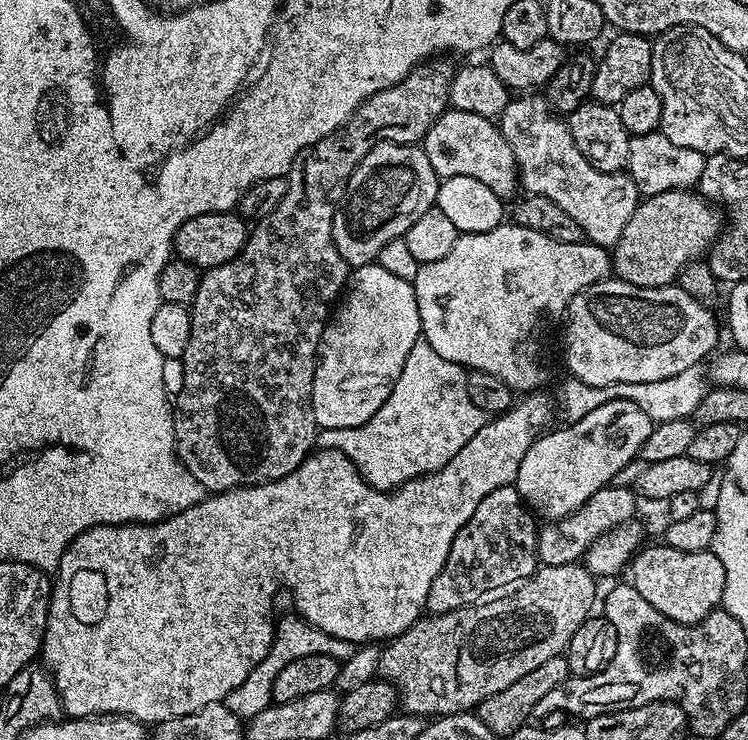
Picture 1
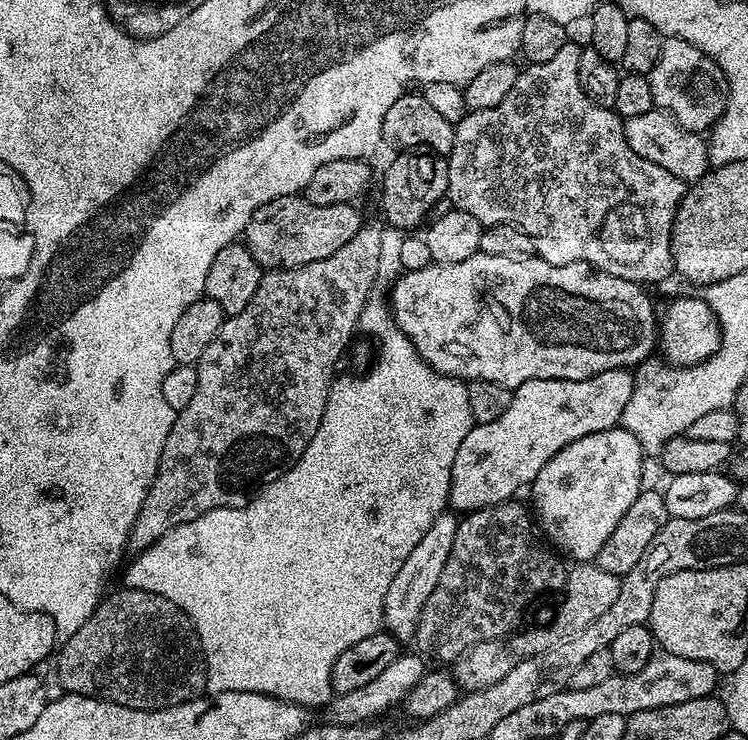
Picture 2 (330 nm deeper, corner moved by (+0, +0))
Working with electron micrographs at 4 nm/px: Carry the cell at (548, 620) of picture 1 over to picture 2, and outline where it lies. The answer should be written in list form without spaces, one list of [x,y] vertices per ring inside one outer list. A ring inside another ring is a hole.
[[[594,562],[573,563],[566,572],[562,589],[564,601],[561,602],[560,609],[553,614],[552,621],[542,625],[541,628],[528,628],[525,632],[517,631],[510,640],[513,653],[520,658],[542,654],[546,650],[554,650],[554,646],[558,646],[570,638],[580,636],[582,630],[586,630],[586,626],[590,626],[590,622],[594,622],[594,618],[602,618],[602,614],[606,614],[606,610],[610,610],[610,606],[614,606],[619,593],[619,576],[606,574],[606,570],[602,570]]]

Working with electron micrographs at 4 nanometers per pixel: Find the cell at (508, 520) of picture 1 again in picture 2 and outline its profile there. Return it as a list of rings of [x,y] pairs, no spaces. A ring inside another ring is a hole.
[[[516,498],[504,500],[501,504],[469,512],[460,520],[454,534],[454,547],[450,549],[450,558],[446,558],[446,566],[442,566],[438,586],[434,586],[434,594],[426,598],[426,606],[422,606],[422,614],[418,618],[414,644],[421,648],[419,651],[425,657],[454,662],[478,642],[507,637],[517,627],[515,624],[519,622],[520,615],[527,610],[528,603],[535,596],[543,592],[559,593],[563,589],[565,561],[542,535],[533,513],[527,507],[524,509],[518,501]]]

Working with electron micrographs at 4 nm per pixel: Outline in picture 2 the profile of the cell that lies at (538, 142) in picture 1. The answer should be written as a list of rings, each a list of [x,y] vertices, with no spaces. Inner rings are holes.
[[[569,42],[550,58],[550,62],[541,64],[528,64],[517,75],[514,90],[498,102],[490,110],[469,111],[468,115],[454,125],[456,137],[452,151],[447,153],[448,162],[448,190],[446,200],[453,209],[465,211],[473,215],[483,226],[489,224],[513,224],[518,226],[527,236],[532,237],[532,247],[535,255],[550,262],[554,266],[566,266],[574,262],[591,264],[593,268],[601,268],[606,274],[614,274],[618,278],[626,278],[630,282],[641,286],[660,284],[669,275],[673,275],[672,267],[672,223],[676,217],[678,206],[682,202],[686,191],[685,181],[674,178],[670,170],[662,170],[662,166],[654,166],[654,162],[646,162],[626,142],[624,133],[624,120],[611,108],[599,108],[592,99],[582,90],[578,82],[578,58],[581,45]]]

